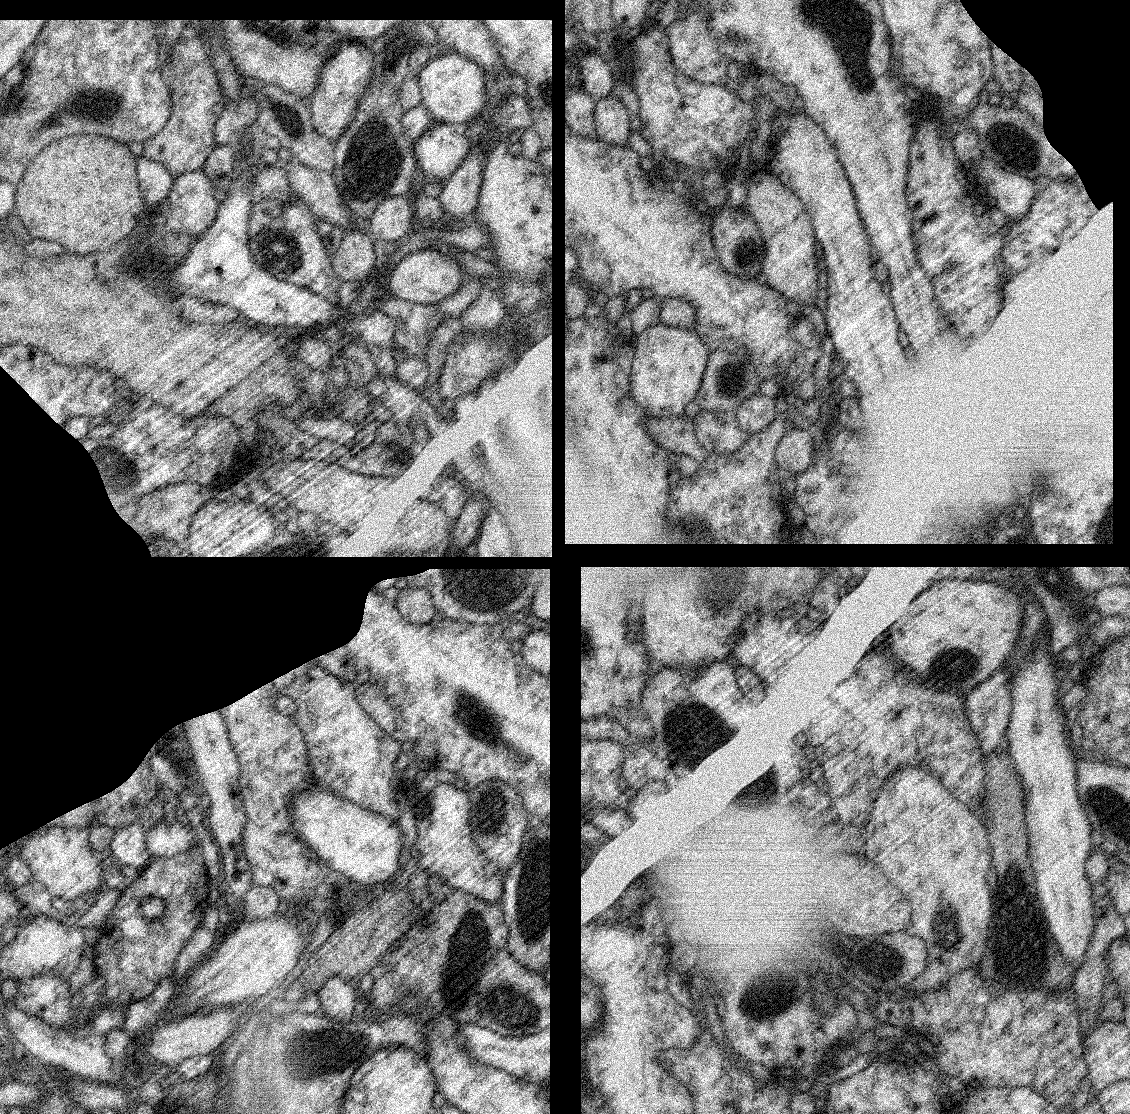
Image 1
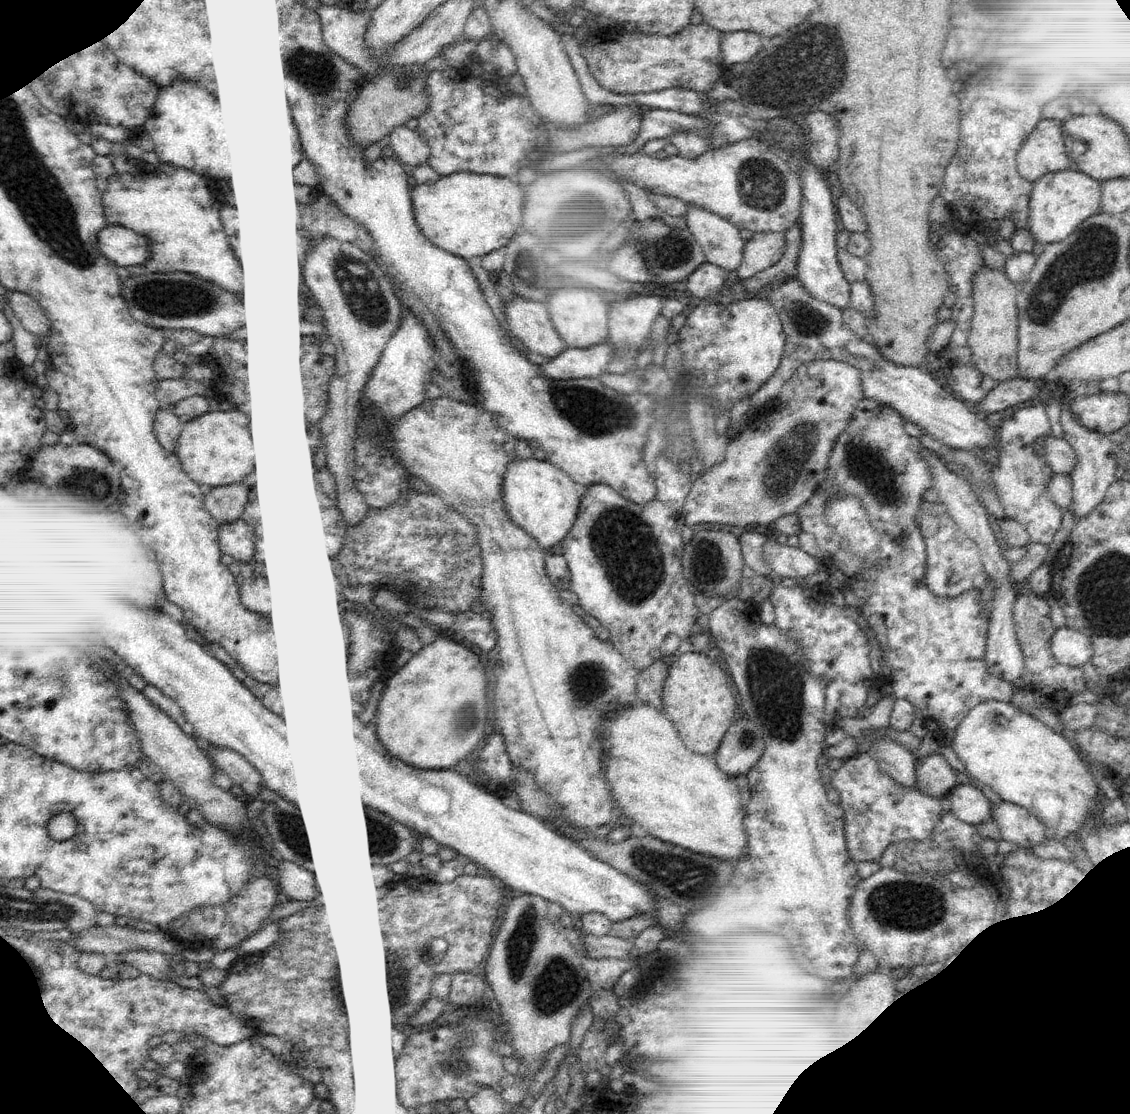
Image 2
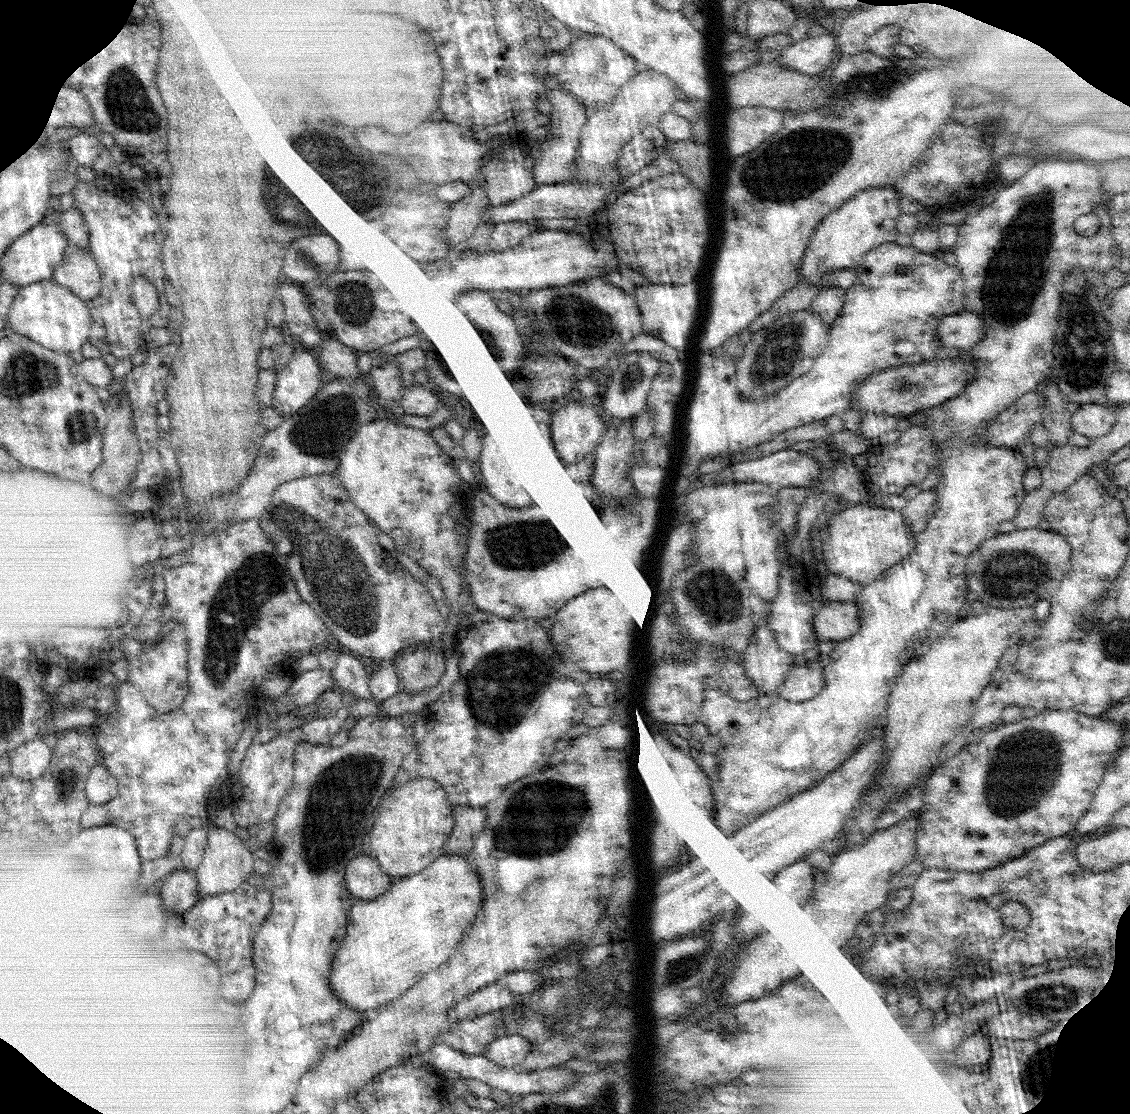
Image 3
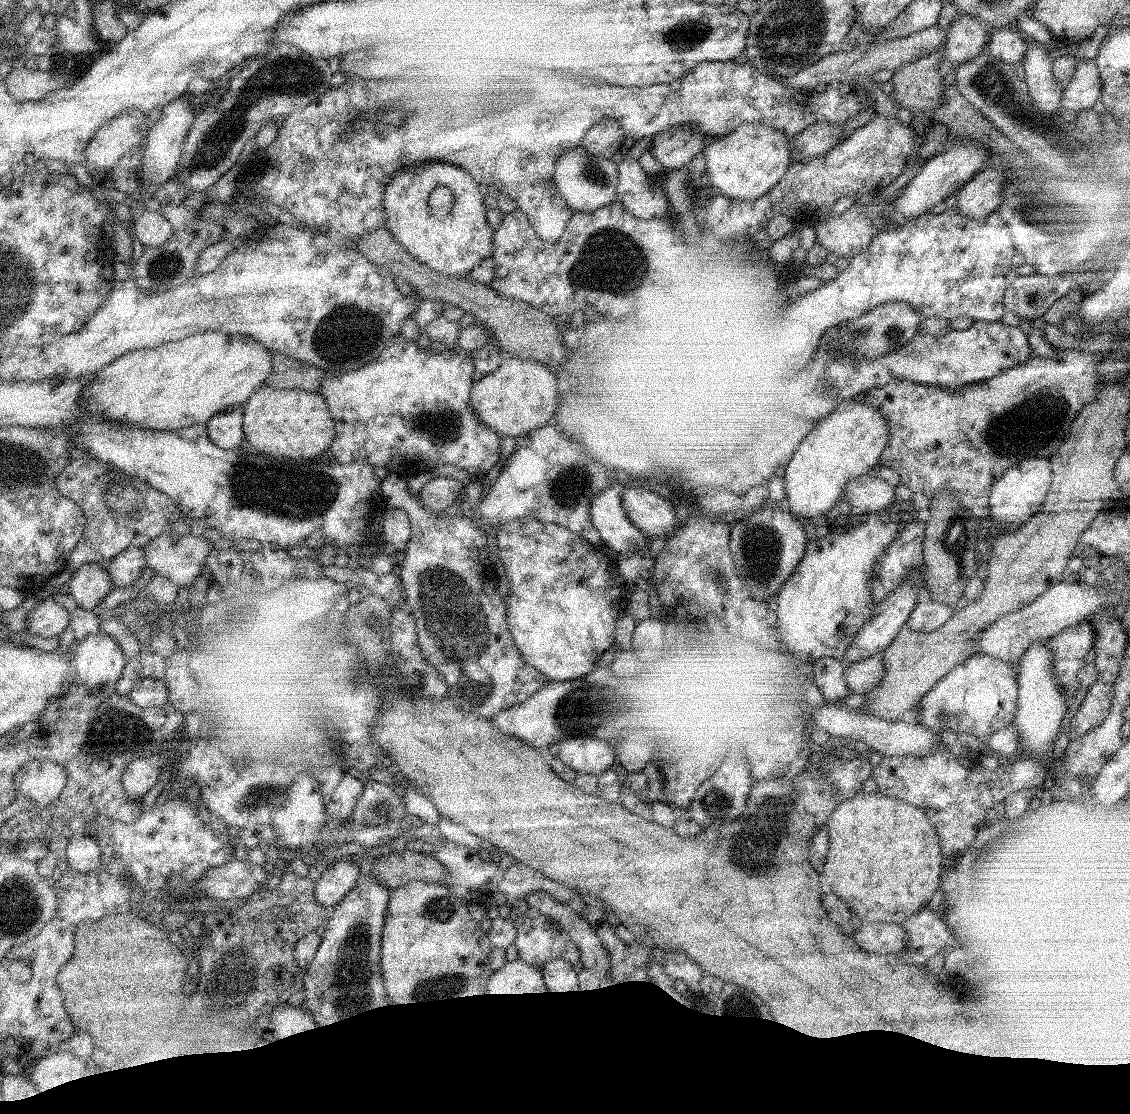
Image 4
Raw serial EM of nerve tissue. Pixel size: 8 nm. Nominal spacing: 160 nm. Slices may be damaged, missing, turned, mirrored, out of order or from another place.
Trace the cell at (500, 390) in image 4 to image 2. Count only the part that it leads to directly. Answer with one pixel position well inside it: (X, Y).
(539, 497)

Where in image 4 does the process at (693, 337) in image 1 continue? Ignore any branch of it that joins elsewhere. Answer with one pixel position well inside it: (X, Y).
(750, 161)

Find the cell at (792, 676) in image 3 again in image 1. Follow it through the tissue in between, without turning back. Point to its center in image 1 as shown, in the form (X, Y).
(793, 453)

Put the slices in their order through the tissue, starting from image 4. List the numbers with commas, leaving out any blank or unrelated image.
4, 3, 2, 1

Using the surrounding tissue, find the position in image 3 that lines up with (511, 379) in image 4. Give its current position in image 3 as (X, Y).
(594, 650)

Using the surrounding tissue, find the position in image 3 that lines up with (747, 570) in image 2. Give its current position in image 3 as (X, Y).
(372, 694)

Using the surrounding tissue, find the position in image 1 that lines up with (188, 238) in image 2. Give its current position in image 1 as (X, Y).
(476, 865)

